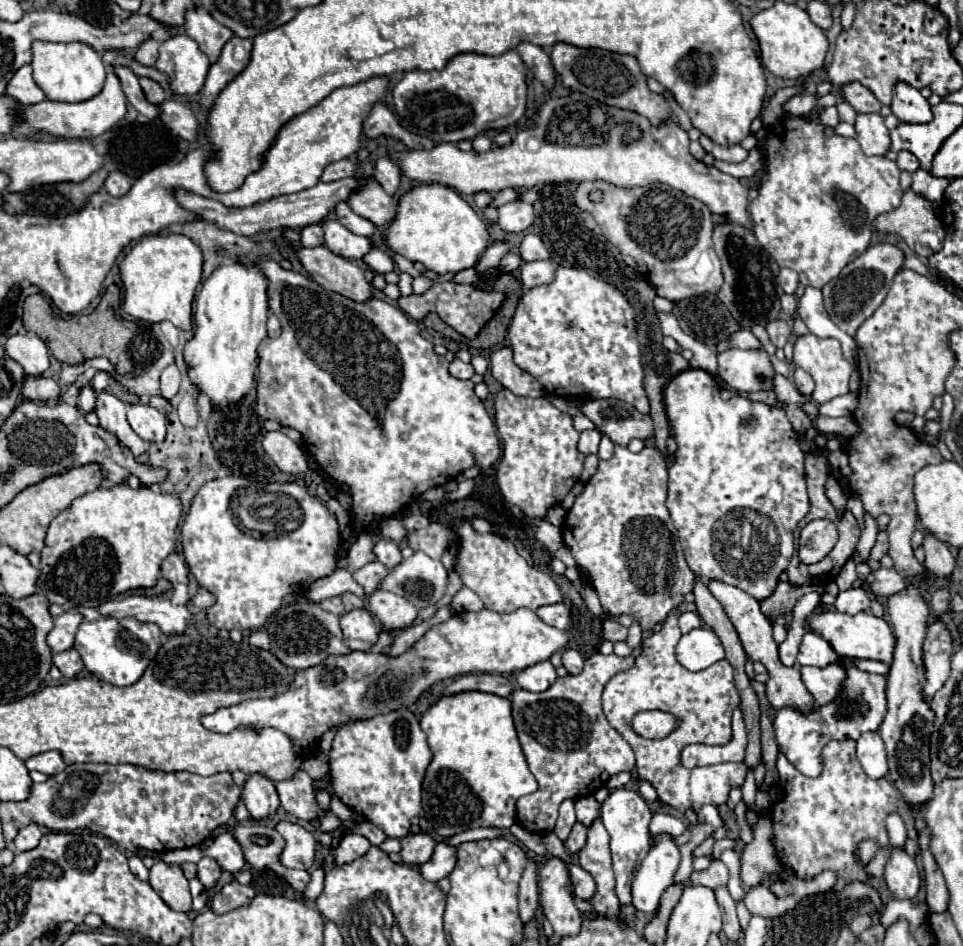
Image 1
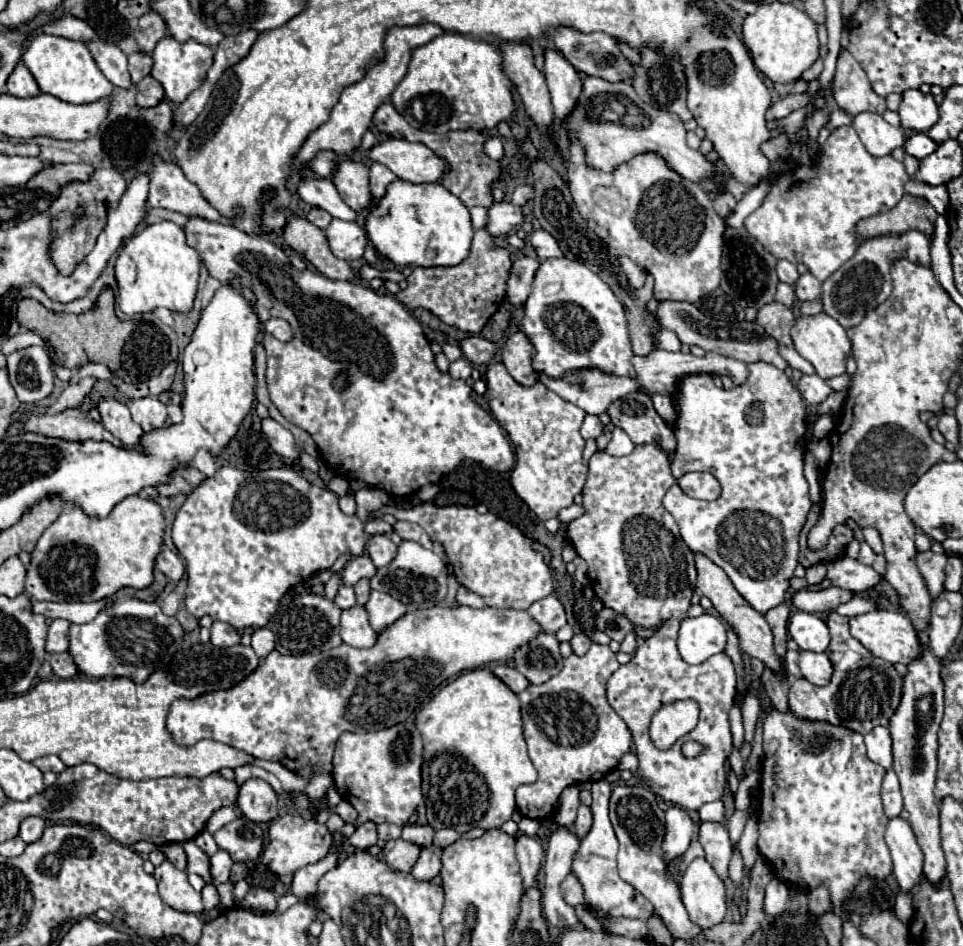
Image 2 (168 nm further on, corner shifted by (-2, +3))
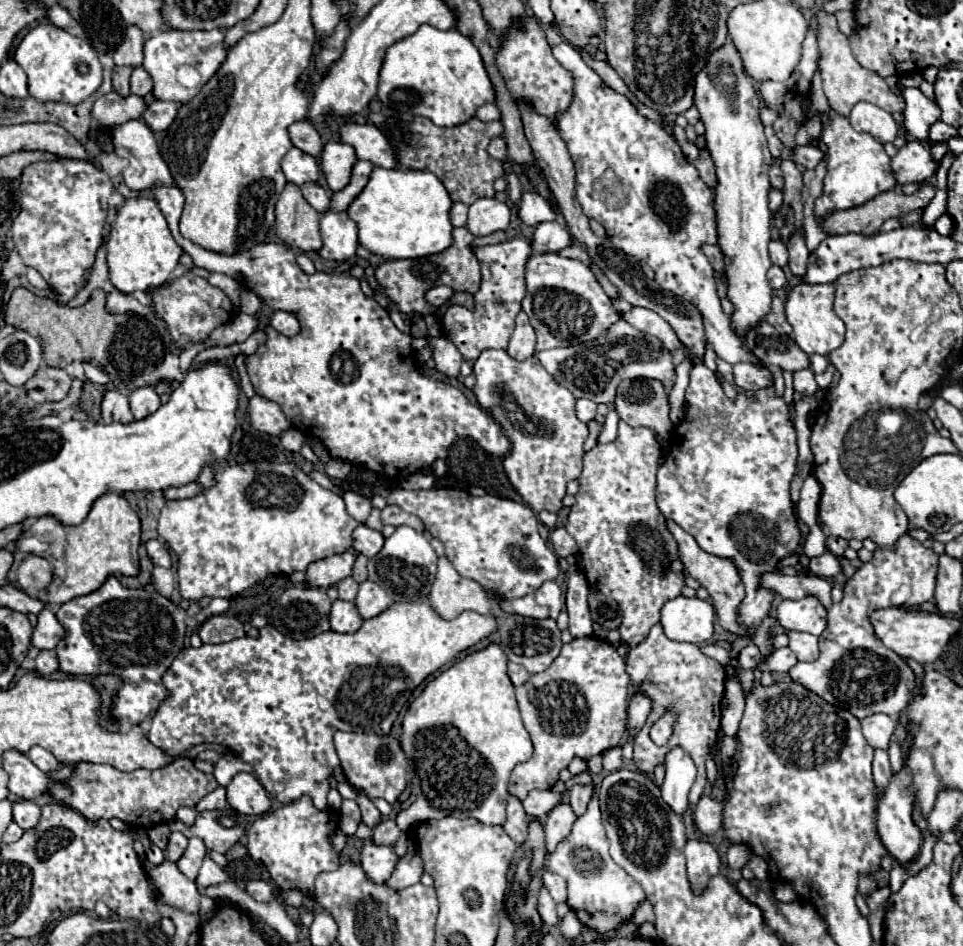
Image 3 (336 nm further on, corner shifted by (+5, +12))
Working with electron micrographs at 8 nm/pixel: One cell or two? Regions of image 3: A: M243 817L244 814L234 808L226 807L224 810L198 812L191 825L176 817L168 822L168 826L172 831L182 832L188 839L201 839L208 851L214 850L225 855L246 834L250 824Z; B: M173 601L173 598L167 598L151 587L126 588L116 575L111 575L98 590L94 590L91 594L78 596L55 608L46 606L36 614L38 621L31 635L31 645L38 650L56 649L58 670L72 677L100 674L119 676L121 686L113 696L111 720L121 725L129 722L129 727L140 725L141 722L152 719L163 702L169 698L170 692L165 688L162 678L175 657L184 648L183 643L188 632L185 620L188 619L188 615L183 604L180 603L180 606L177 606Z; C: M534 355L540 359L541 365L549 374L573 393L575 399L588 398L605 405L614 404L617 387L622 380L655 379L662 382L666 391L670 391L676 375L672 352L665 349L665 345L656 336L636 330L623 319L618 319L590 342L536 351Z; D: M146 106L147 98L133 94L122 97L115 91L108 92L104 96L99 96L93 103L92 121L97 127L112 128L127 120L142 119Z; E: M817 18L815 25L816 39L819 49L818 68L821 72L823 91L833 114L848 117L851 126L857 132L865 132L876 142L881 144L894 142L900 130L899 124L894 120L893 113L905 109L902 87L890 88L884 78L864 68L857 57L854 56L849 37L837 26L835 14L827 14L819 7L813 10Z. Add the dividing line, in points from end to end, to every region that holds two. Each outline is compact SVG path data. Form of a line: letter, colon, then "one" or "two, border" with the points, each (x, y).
A: one
B: two, border (55, 608), (53, 611), (54, 615), (64, 630), (64, 633), (56, 643), (56, 648)
C: one
D: one
E: two, border (892, 114), (875, 103), (859, 101), (850, 110), (848, 117)

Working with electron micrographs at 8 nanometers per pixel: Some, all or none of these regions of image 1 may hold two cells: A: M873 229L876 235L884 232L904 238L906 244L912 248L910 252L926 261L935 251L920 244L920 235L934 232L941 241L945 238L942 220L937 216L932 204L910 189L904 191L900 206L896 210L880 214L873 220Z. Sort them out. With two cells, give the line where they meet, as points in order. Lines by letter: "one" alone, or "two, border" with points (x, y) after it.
A: one

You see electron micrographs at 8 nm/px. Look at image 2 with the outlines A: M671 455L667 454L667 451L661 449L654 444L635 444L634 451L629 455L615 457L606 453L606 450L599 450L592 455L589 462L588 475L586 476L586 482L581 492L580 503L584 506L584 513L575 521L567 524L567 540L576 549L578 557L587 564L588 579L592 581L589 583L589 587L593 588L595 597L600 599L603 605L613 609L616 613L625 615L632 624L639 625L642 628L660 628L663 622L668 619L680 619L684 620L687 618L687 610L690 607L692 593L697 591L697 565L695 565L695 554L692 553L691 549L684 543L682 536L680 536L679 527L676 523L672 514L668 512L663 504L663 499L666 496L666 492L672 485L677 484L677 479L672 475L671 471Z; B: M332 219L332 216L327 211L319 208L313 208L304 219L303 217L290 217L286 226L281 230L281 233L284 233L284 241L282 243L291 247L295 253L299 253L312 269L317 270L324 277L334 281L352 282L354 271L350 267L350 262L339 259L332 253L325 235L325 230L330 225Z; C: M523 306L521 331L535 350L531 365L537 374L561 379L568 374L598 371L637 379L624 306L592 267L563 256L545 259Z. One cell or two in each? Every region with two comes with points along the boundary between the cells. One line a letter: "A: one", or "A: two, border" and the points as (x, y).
A: one
B: two, border (304, 218), (314, 225), (324, 232)
C: one

